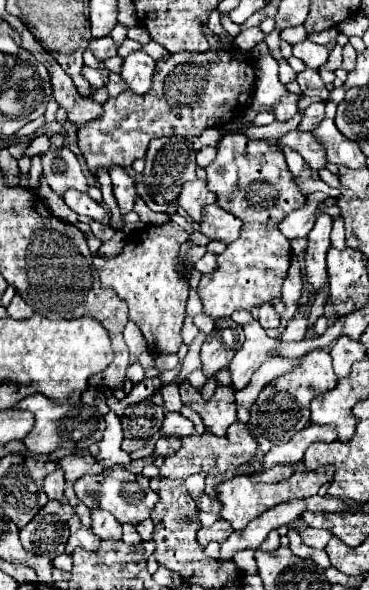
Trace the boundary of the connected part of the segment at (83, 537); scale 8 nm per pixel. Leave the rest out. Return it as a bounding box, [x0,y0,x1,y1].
[65,516,101,554]

